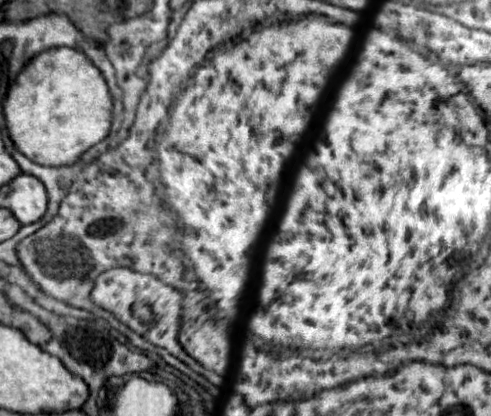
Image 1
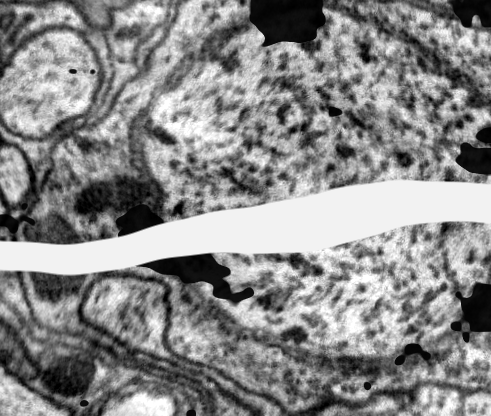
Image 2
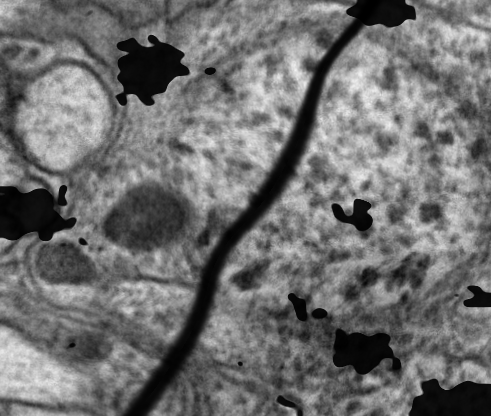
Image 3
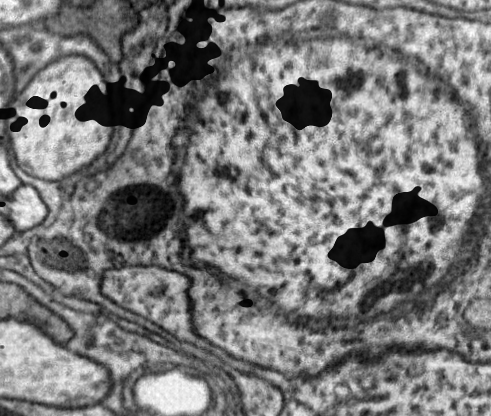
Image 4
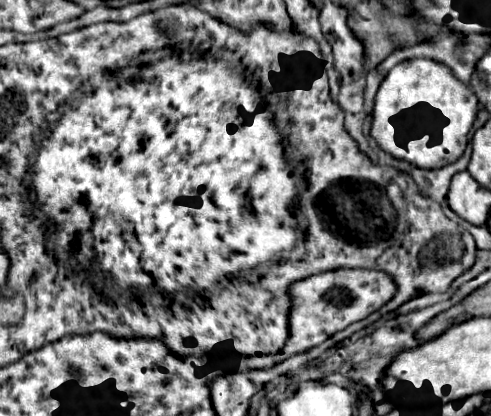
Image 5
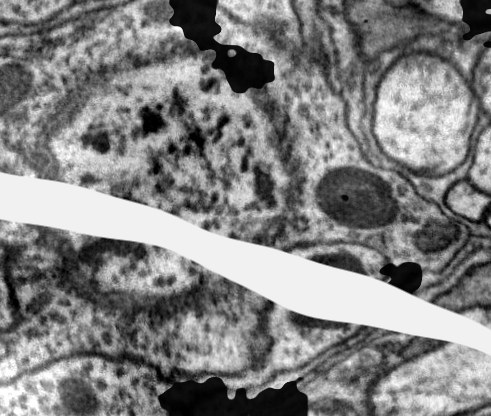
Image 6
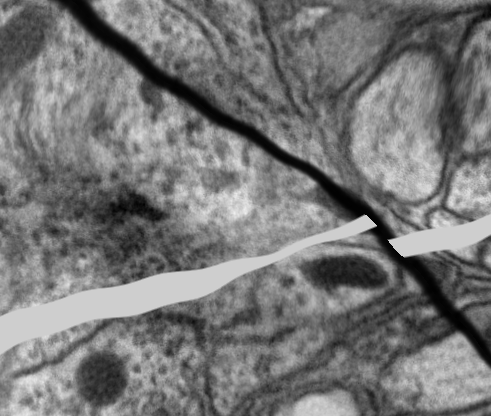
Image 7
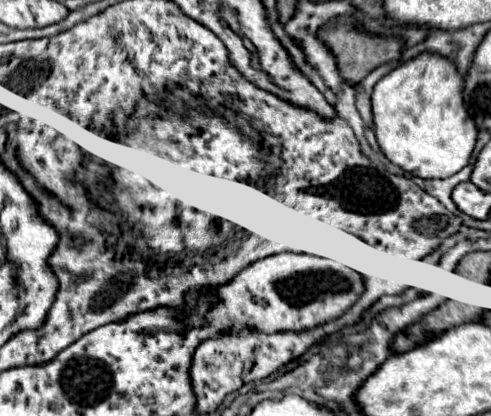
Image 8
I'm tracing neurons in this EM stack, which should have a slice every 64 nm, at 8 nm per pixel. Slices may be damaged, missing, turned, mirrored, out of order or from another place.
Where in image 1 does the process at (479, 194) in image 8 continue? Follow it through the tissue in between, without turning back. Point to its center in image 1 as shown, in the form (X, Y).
(26, 197)

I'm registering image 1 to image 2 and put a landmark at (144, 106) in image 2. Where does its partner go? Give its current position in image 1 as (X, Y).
(168, 127)

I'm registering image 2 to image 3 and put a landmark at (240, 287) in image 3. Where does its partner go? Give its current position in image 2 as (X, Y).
(262, 308)

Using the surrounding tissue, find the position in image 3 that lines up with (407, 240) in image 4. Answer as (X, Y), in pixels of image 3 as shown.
(396, 229)

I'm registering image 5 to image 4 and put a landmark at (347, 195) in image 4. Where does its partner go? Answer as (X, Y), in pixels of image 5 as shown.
(139, 182)

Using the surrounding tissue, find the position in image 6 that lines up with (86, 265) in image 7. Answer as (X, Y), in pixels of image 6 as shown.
(70, 312)

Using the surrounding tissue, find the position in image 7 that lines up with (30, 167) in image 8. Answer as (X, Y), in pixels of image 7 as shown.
(47, 142)

